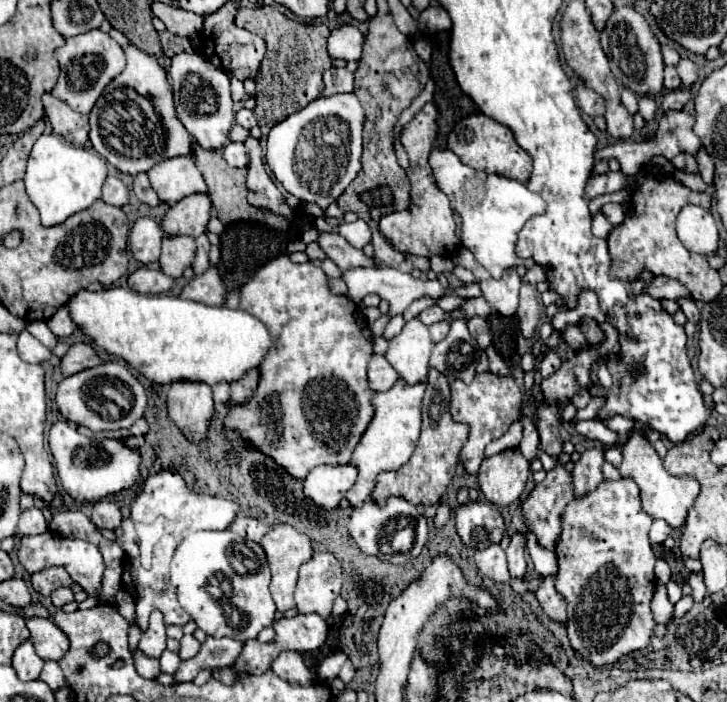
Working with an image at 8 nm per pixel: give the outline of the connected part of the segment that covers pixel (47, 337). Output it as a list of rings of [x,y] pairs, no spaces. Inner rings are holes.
[[[31,321],[31,323],[27,325],[27,331],[29,331],[33,337],[37,337],[45,347],[55,347],[55,343],[57,343],[57,337],[51,333],[51,329],[47,327],[45,321]]]

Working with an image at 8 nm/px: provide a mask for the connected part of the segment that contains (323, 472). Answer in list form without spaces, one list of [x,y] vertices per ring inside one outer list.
[[[353,465],[317,467],[303,481],[303,493],[317,507],[333,511],[339,507],[341,499],[345,497],[347,489],[351,489],[355,479],[357,479],[357,469]]]

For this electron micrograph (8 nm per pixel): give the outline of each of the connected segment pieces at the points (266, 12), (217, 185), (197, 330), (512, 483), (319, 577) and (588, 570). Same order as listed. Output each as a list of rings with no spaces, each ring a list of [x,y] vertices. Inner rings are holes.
[[[255,5],[255,7],[239,9],[235,17],[235,25],[263,37],[267,45],[259,73],[255,77],[257,107],[253,109],[257,125],[261,127],[261,133],[263,133],[260,144],[265,150],[267,133],[273,125],[277,125],[279,121],[287,119],[291,113],[297,113],[299,109],[307,107],[311,101],[321,97],[323,93],[321,73],[331,67],[331,57],[327,55],[327,49],[325,49],[329,29],[325,23],[319,23],[319,21],[299,23],[287,17],[285,13],[279,13],[277,7],[269,7],[269,5]]]
[[[193,145],[193,155],[197,161],[197,167],[201,169],[205,183],[209,187],[209,197],[213,201],[213,207],[217,209],[217,217],[223,223],[231,223],[231,221],[257,221],[267,225],[269,229],[275,229],[279,233],[285,233],[289,229],[289,223],[285,221],[285,217],[277,217],[273,213],[265,213],[263,209],[251,207],[247,203],[247,187],[245,187],[245,177],[247,177],[247,169],[233,169],[227,167],[225,159],[217,153],[217,151],[205,151],[199,145]]]
[[[109,287],[97,293],[81,289],[67,301],[67,309],[71,313],[73,323],[87,337],[91,337],[101,349],[127,361],[133,369],[137,369],[141,375],[145,375],[149,381],[155,383],[173,383],[173,381],[199,381],[207,385],[233,383],[245,371],[259,367],[271,345],[271,337],[265,325],[261,325],[261,321],[257,321],[253,315],[241,309],[227,309],[225,305],[209,307],[173,295],[141,295],[137,291],[123,287]]]
[[[507,449],[483,459],[479,467],[479,489],[493,505],[505,507],[521,497],[529,477],[529,461],[519,449]]]
[[[313,553],[299,569],[295,603],[299,613],[317,613],[323,619],[331,615],[333,601],[341,591],[341,565],[331,553]]]
[[[633,479],[603,481],[593,493],[583,499],[573,499],[563,513],[563,533],[555,547],[559,561],[557,591],[567,601],[569,621],[567,637],[575,653],[593,667],[605,667],[619,661],[631,651],[649,645],[655,619],[651,611],[651,597],[655,593],[655,555],[649,543],[649,529],[653,519],[641,509],[639,487]]]

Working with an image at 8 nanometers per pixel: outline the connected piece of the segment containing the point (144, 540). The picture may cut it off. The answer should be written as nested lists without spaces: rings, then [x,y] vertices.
[[[159,471],[157,475],[147,477],[143,493],[133,501],[131,515],[121,523],[117,533],[117,543],[127,555],[125,569],[121,573],[121,587],[127,589],[135,599],[135,619],[137,625],[145,631],[147,619],[153,609],[159,609],[165,615],[165,625],[183,627],[191,617],[181,609],[175,597],[175,589],[169,583],[169,563],[173,551],[183,541],[189,531],[223,531],[227,529],[237,513],[239,505],[227,499],[213,495],[193,493],[183,477],[177,471]]]

